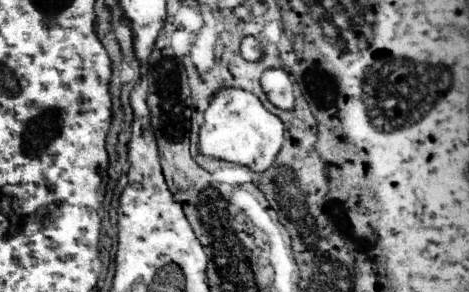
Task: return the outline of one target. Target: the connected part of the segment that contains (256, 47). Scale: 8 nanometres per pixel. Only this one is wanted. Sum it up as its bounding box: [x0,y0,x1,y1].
[240,36,264,62]

